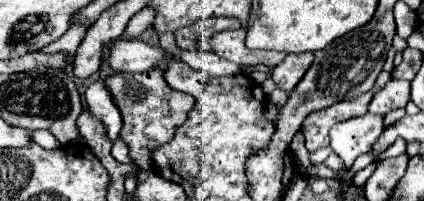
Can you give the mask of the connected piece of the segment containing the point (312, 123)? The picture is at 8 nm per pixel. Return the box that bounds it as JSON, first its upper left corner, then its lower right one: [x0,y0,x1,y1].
[302,71,390,151]

